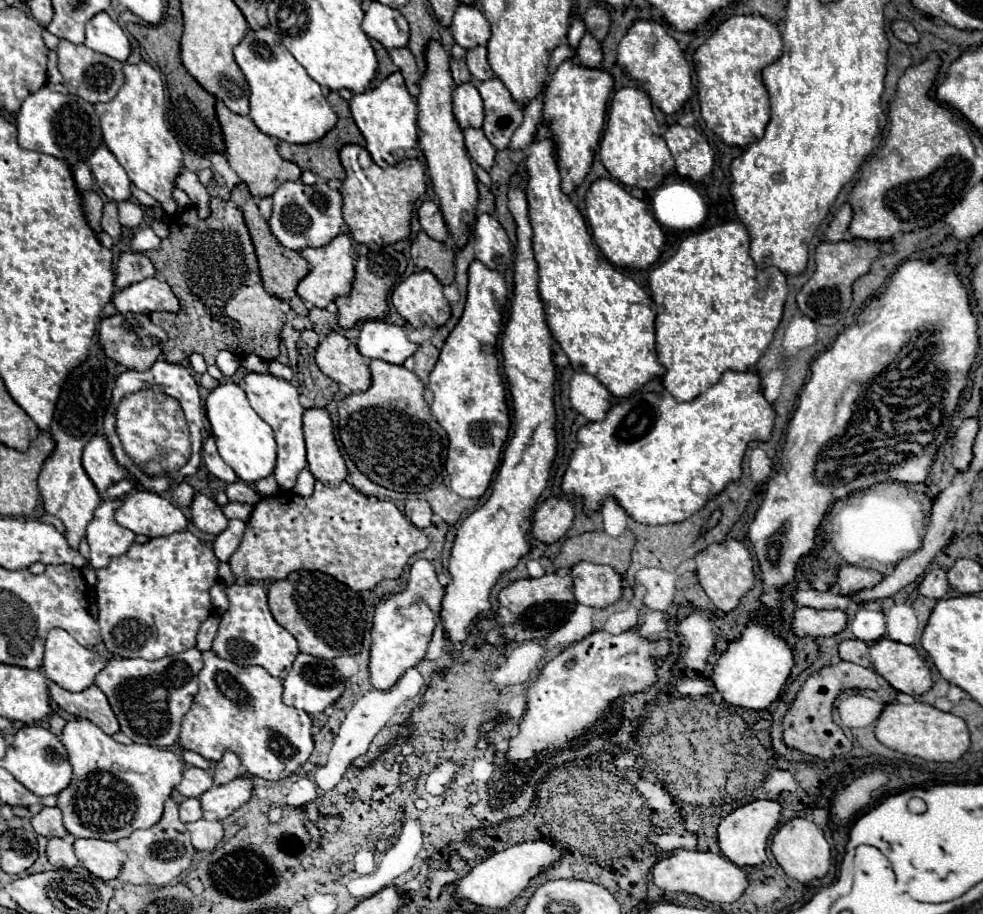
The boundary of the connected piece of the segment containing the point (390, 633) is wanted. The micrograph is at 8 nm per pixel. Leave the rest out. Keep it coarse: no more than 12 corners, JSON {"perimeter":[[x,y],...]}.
{"perimeter":[[426,559],[374,611],[370,683],[418,665],[444,587]]}

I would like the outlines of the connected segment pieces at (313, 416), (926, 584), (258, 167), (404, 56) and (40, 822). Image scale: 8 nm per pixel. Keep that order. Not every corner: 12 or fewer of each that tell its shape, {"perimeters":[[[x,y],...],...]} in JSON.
{"perimeters":[[[326,409],[304,411],[310,473],[328,487],[348,471]],[[944,569],[924,575],[918,591],[942,599],[950,585]],[[216,103],[226,159],[254,197],[298,181],[298,165],[250,117]],[[392,49],[394,65],[404,75],[408,93],[418,95],[420,73],[410,49]],[[44,807],[32,827],[44,837],[70,835],[58,807]]]}

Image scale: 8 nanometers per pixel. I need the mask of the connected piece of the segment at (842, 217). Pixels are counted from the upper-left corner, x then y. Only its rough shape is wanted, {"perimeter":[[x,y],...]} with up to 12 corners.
{"perimeter":[[844,203],[826,229],[826,241],[842,241],[852,221],[852,205]]}

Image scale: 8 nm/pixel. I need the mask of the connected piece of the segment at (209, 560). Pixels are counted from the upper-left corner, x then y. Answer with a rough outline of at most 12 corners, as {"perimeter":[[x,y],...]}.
{"perimeter":[[190,531],[96,571],[116,657],[196,645],[218,559]]}

